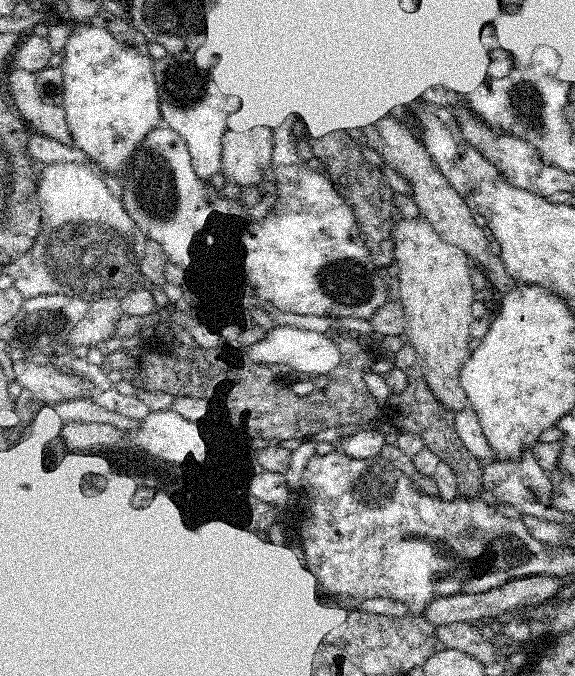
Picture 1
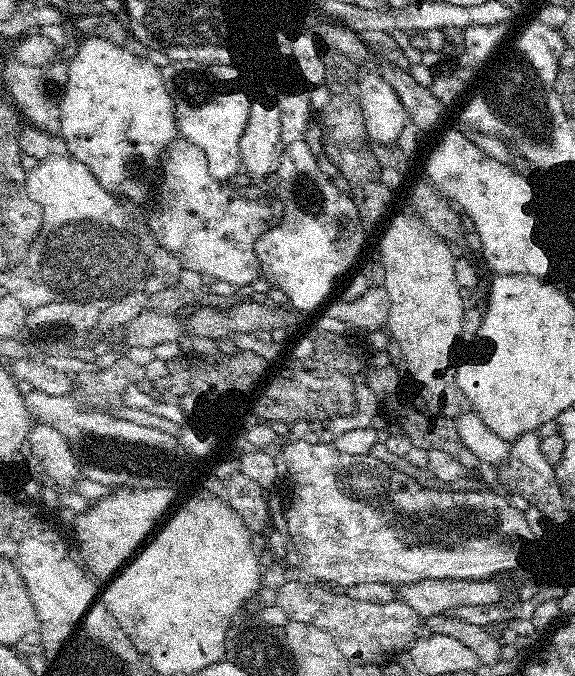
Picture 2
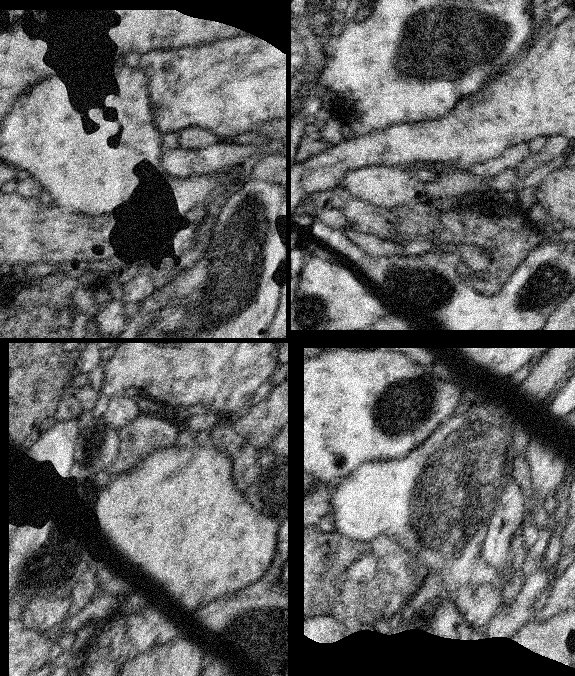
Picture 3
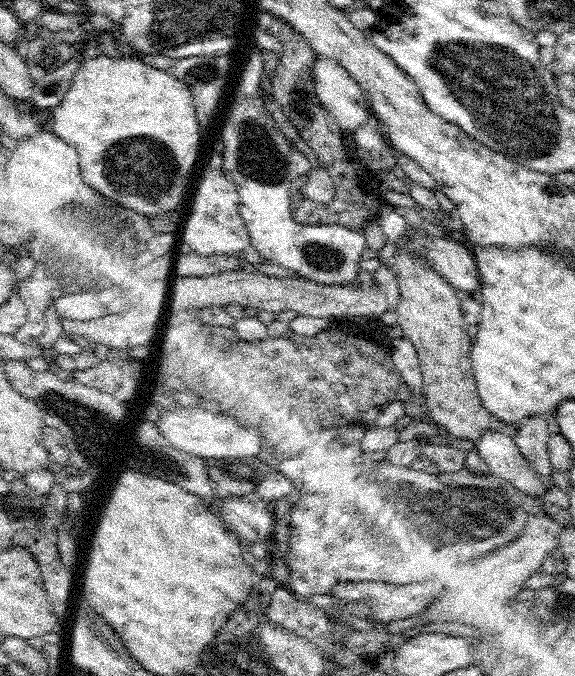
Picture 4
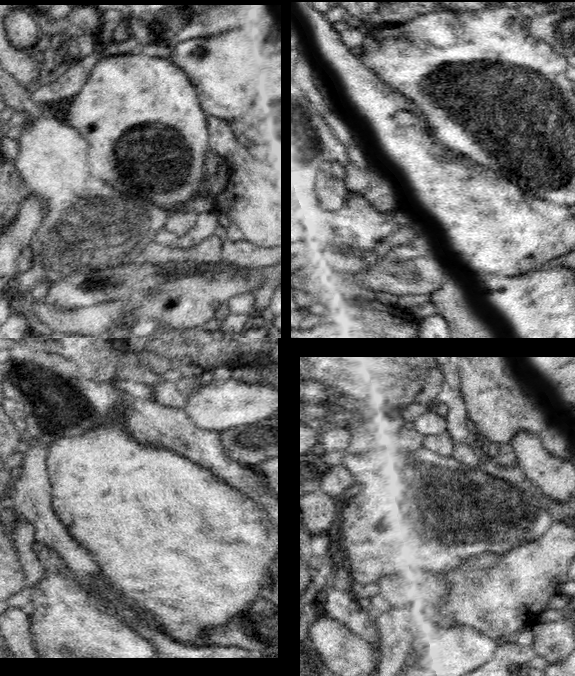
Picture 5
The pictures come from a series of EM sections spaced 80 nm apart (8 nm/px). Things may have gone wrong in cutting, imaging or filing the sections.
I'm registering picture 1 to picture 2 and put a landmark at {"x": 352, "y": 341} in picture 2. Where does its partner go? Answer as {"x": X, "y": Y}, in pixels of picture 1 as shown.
{"x": 369, "y": 343}

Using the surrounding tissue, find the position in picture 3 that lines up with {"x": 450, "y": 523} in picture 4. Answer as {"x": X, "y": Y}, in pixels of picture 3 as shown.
{"x": 241, "y": 248}

